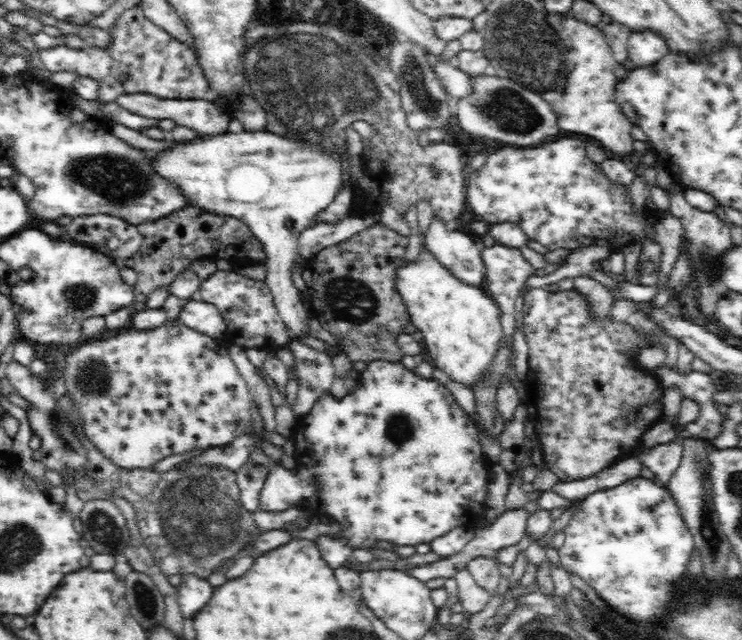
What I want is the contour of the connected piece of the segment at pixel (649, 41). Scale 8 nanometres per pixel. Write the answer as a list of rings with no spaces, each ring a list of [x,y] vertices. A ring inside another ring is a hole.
[[[632,32],[627,40],[627,51],[630,60],[637,66],[645,67],[664,58],[670,50],[662,44],[662,38],[654,36],[654,32]]]

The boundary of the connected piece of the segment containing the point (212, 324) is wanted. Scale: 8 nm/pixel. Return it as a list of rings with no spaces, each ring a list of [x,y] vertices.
[[[195,297],[187,300],[178,317],[188,328],[218,339],[227,326],[216,306]]]

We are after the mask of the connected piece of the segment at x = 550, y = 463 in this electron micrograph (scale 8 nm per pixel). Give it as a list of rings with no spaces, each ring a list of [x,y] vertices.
[[[530,288],[524,297],[522,306],[522,318],[518,322],[518,326],[522,326],[522,332],[524,332],[525,340],[528,345],[528,372],[524,379],[524,394],[522,402],[528,408],[532,417],[529,419],[535,426],[535,442],[540,447],[543,454],[544,466],[548,470],[551,470],[560,481],[572,482],[572,480],[580,480],[580,478],[590,478],[594,474],[598,474],[600,470],[608,468],[608,466],[614,464],[616,458],[628,458],[634,457],[634,449],[636,449],[640,440],[646,432],[646,428],[658,423],[661,420],[663,414],[662,403],[662,390],[663,386],[658,382],[658,379],[652,375],[650,370],[640,369],[636,365],[636,356],[640,354],[640,350],[644,348],[650,348],[650,343],[646,339],[644,333],[640,333],[628,323],[616,322],[614,319],[606,316],[605,318],[596,319],[590,313],[590,307],[588,306],[582,294],[576,289],[560,291],[553,291],[550,288]]]

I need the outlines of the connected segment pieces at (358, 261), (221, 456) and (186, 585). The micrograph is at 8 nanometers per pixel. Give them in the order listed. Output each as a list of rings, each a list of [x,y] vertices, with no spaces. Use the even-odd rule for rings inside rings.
[[[382,223],[370,226],[348,240],[323,248],[314,254],[313,258],[302,272],[305,280],[305,296],[311,316],[314,316],[324,330],[328,330],[339,342],[340,350],[354,362],[359,363],[384,358],[390,361],[401,361],[404,356],[397,345],[394,334],[400,332],[409,322],[409,311],[401,293],[397,291],[396,272],[406,260],[408,237],[389,229]]]
[[[236,436],[234,440],[230,441],[230,444],[210,448],[200,457],[208,461],[209,464],[225,464],[226,468],[237,472],[240,466],[249,460],[252,446],[254,446],[254,442],[250,436]]]
[[[181,574],[180,585],[177,586],[177,602],[186,618],[192,618],[200,612],[208,600],[212,598],[214,588],[196,574]]]

